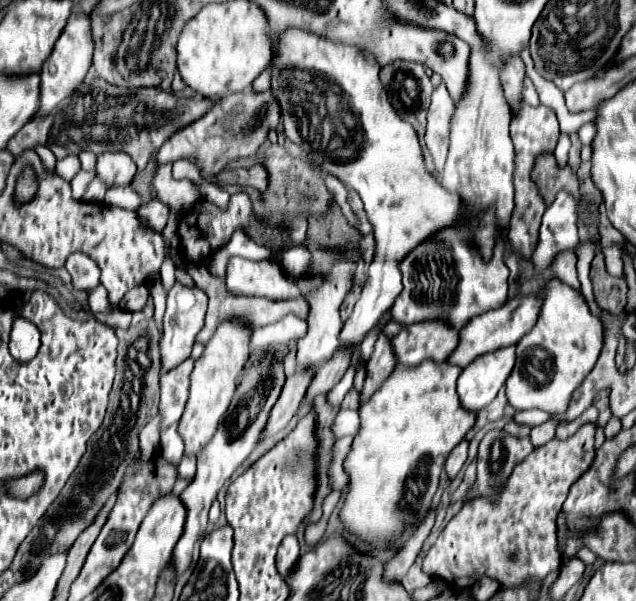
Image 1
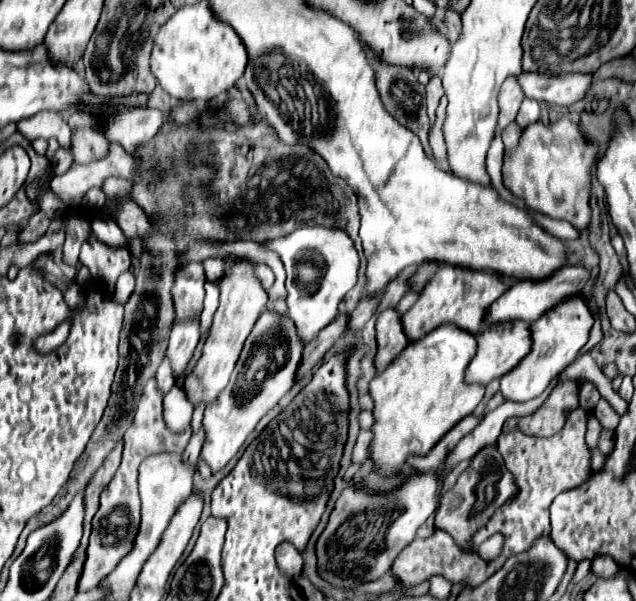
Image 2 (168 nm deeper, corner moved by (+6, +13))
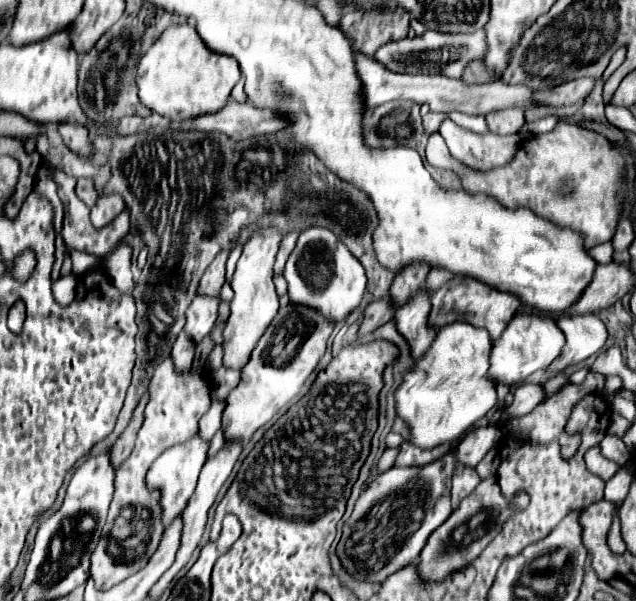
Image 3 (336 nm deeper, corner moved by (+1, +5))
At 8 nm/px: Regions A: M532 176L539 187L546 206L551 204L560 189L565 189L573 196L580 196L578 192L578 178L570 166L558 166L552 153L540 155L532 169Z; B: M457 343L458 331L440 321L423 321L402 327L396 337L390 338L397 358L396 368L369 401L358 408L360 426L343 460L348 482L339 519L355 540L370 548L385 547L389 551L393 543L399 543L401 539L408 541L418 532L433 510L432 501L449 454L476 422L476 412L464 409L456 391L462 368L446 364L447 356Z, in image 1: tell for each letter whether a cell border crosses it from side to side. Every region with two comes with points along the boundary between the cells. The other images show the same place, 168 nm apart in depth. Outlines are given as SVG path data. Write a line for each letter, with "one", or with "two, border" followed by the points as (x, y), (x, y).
A: one
B: two, border (445, 362), (438, 363), (428, 359), (415, 366), (397, 364)

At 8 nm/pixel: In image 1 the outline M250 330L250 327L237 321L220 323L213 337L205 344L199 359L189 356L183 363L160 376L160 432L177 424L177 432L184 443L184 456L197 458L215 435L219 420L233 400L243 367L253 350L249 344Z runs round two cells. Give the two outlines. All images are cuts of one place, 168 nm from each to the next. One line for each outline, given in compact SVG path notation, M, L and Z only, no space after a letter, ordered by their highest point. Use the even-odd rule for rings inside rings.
M237 321L220 323L213 337L205 344L201 357L196 359L190 373L187 404L177 424L177 432L184 443L184 456L197 458L215 435L219 420L233 400L233 394L243 374L243 367L253 350L249 344L250 330L250 327Z
M189 356L183 363L160 376L160 432L178 424L189 394L190 373L196 359Z

